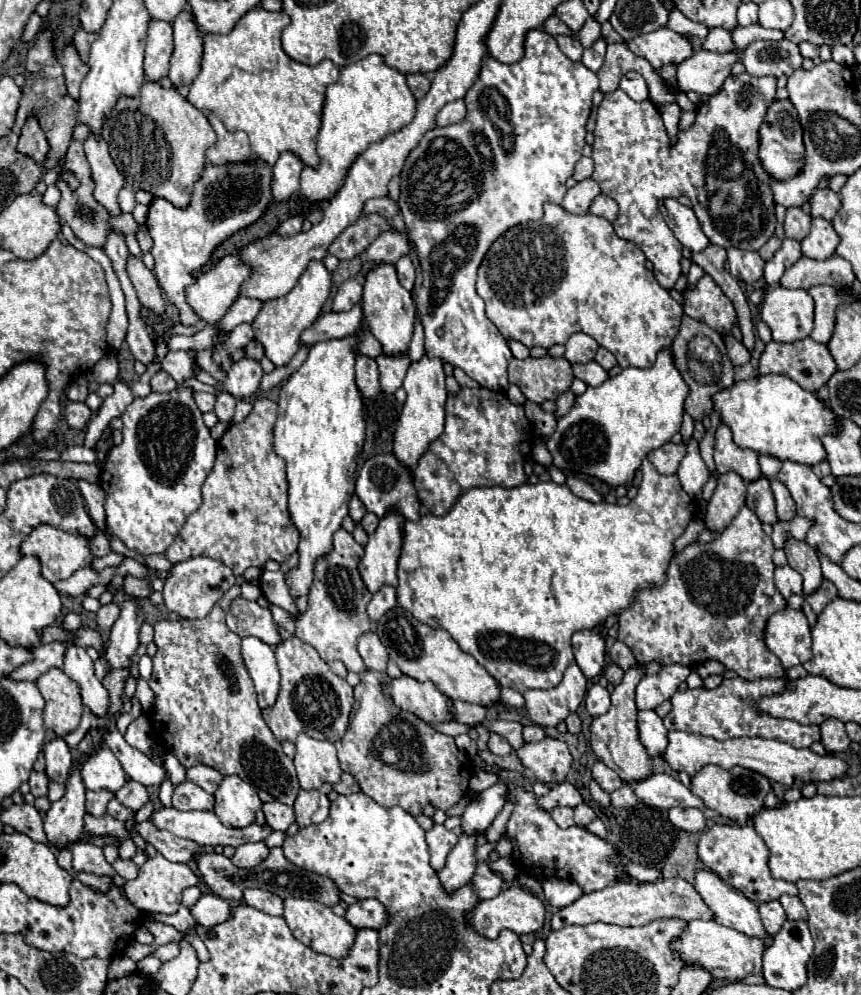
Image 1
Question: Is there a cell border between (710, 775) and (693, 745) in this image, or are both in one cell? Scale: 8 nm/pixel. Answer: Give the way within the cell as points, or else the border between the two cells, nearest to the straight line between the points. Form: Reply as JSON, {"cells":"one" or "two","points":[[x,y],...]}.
{"cells":"two","points":[[690,777],[695,776],[706,765],[720,766],[728,771],[735,766],[742,766],[747,768],[747,770],[752,770],[766,776],[772,782]]}

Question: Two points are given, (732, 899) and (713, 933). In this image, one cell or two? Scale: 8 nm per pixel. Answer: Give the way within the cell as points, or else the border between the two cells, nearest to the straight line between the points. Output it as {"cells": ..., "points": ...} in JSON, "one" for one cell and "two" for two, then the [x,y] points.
{"cells":"two","points":[[713,919],[715,922],[742,932],[744,935],[763,939],[766,947]]}

